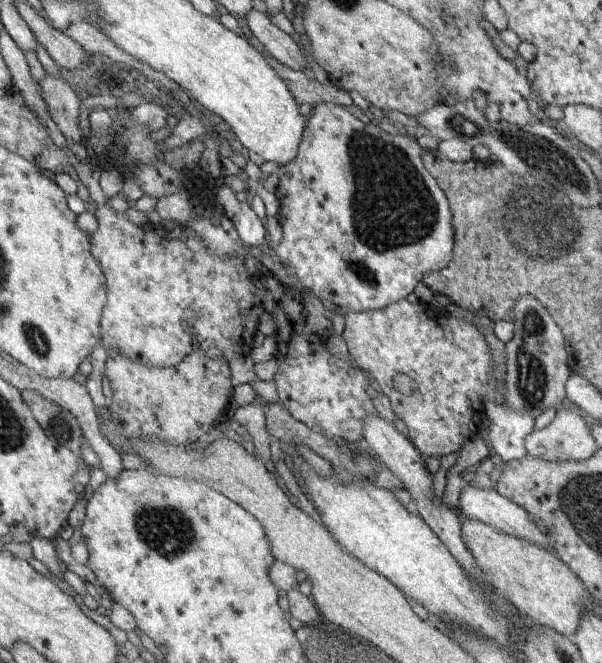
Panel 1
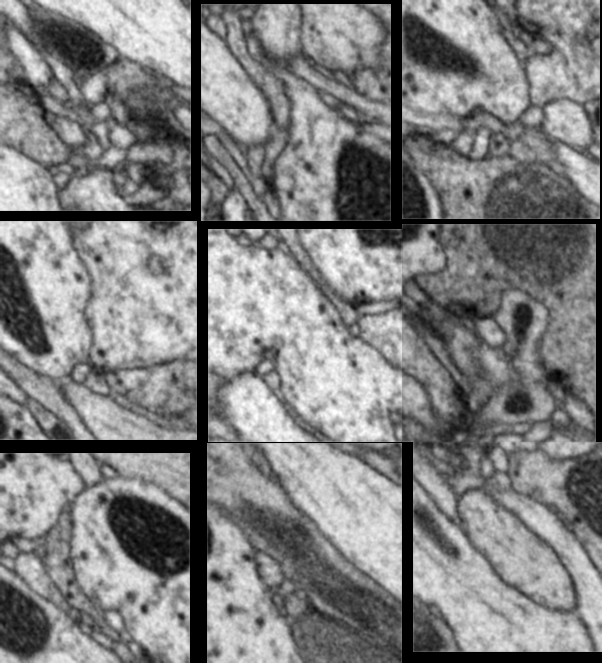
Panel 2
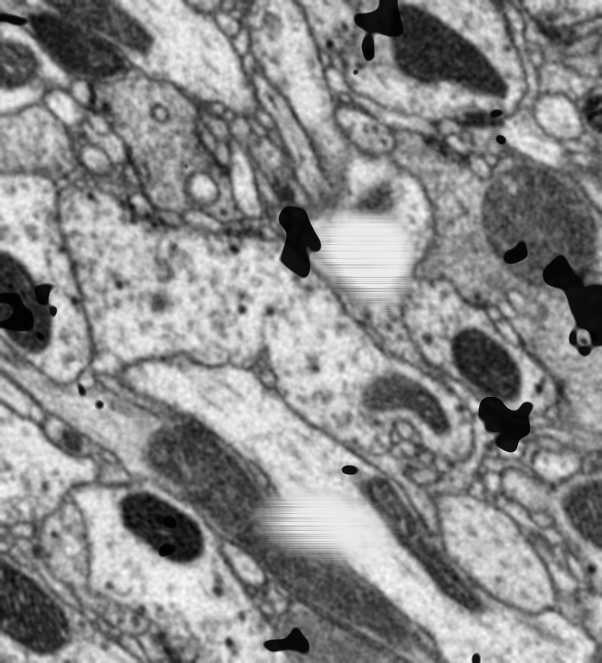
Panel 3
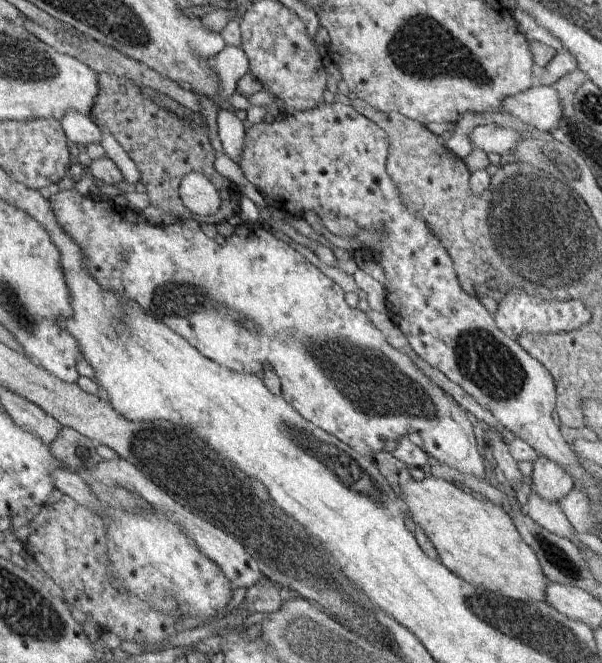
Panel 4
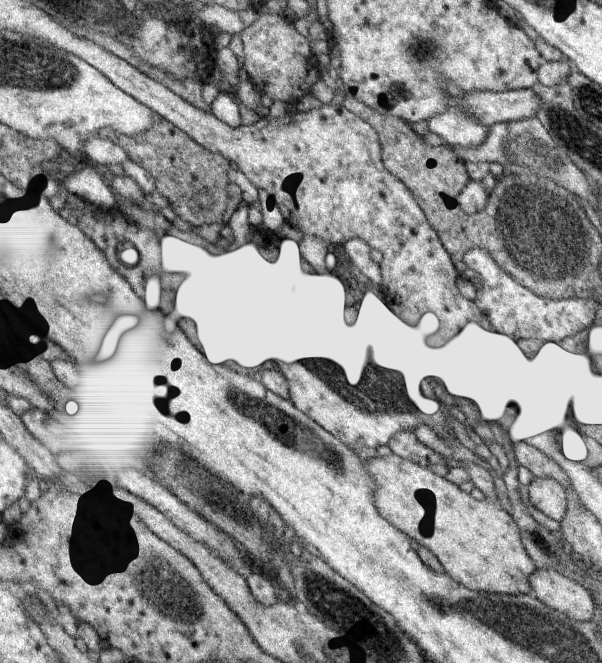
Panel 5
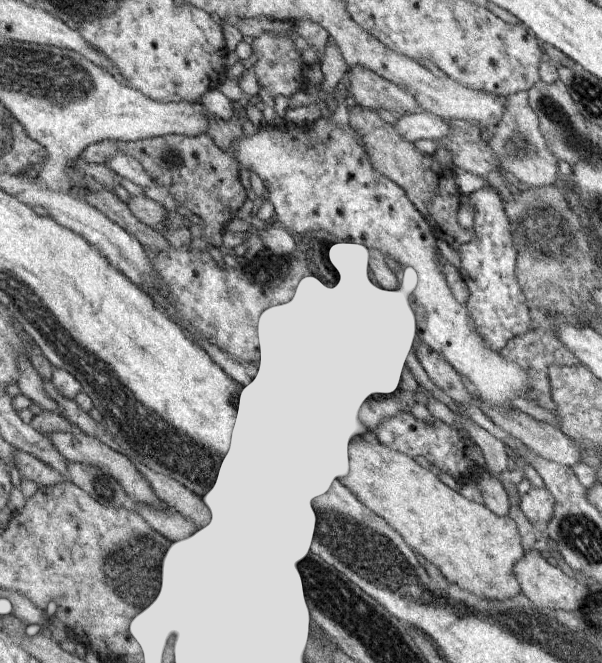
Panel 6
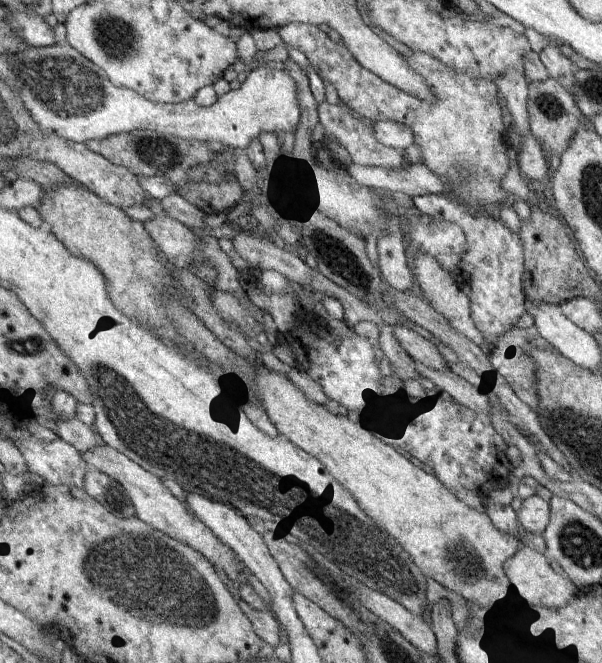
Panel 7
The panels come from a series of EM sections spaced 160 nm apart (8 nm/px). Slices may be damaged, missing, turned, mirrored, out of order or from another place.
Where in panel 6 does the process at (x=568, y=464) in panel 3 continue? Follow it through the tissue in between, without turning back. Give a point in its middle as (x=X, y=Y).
(x=538, y=506)

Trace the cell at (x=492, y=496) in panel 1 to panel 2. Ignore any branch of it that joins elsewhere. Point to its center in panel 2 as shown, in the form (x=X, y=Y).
(x=594, y=602)

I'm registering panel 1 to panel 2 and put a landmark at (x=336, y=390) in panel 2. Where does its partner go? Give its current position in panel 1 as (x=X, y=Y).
(x=329, y=383)

